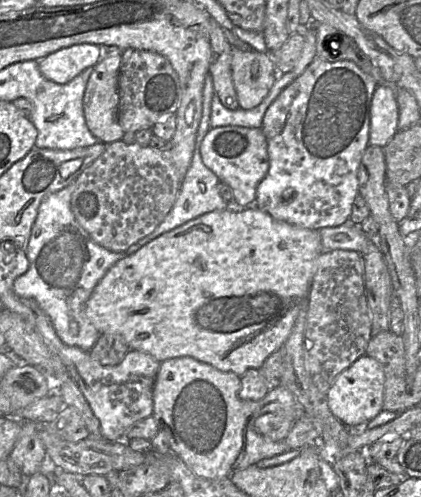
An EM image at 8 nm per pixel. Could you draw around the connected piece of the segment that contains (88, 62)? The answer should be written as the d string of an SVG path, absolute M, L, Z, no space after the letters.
M79 44L60 49L38 62L42 75L57 84L66 84L100 61L100 47Z

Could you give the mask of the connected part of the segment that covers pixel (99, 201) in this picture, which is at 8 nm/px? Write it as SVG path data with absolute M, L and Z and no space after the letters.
M123 140L114 141L106 144L106 149L93 163L91 163L74 182L75 189L71 196L71 210L80 226L89 234L91 239L98 245L113 252L124 252L131 245L138 242L143 237L151 234L159 224L165 219L179 194L180 184L177 170L174 164L172 153L168 146L164 150L154 150L150 146L141 146L138 143L126 144Z

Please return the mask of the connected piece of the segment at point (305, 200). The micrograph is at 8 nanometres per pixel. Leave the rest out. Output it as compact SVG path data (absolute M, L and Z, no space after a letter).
M315 57L304 72L279 94L275 101L268 107L261 127L267 139L270 165L267 175L257 187L255 205L258 209L277 220L312 230L339 226L350 219L352 204L355 197L359 194L358 169L363 153L369 145L371 103L377 86L376 80L370 74L364 72L350 60L329 62Z

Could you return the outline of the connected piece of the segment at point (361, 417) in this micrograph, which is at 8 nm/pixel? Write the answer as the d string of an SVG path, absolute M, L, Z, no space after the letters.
M367 354L342 371L327 392L328 405L333 415L347 427L363 428L383 410L385 373L381 364Z

